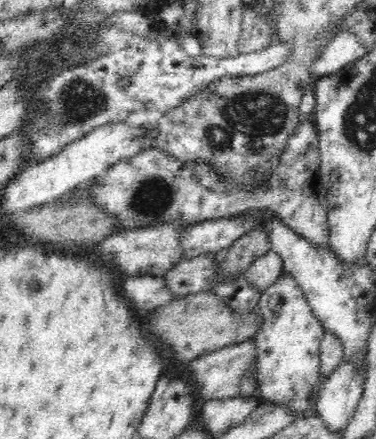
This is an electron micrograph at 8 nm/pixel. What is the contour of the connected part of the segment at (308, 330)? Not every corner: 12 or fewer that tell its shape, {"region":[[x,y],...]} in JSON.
{"region":[[287,272],[261,293],[257,397],[305,417],[326,330]]}

